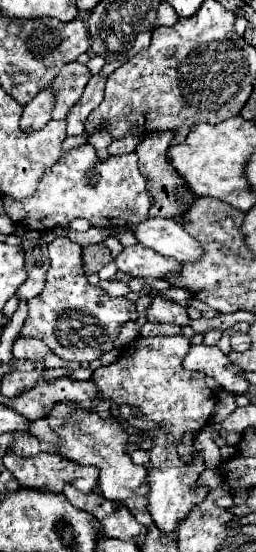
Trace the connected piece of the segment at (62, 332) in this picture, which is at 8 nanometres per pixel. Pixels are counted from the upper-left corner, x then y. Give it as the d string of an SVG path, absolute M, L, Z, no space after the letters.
M69 238L49 242L51 266L43 292L29 302L29 316L21 336L43 340L63 360L91 362L113 348L115 336L127 320L137 318L135 306L125 298L111 298L99 286L91 286L81 270L81 246Z

